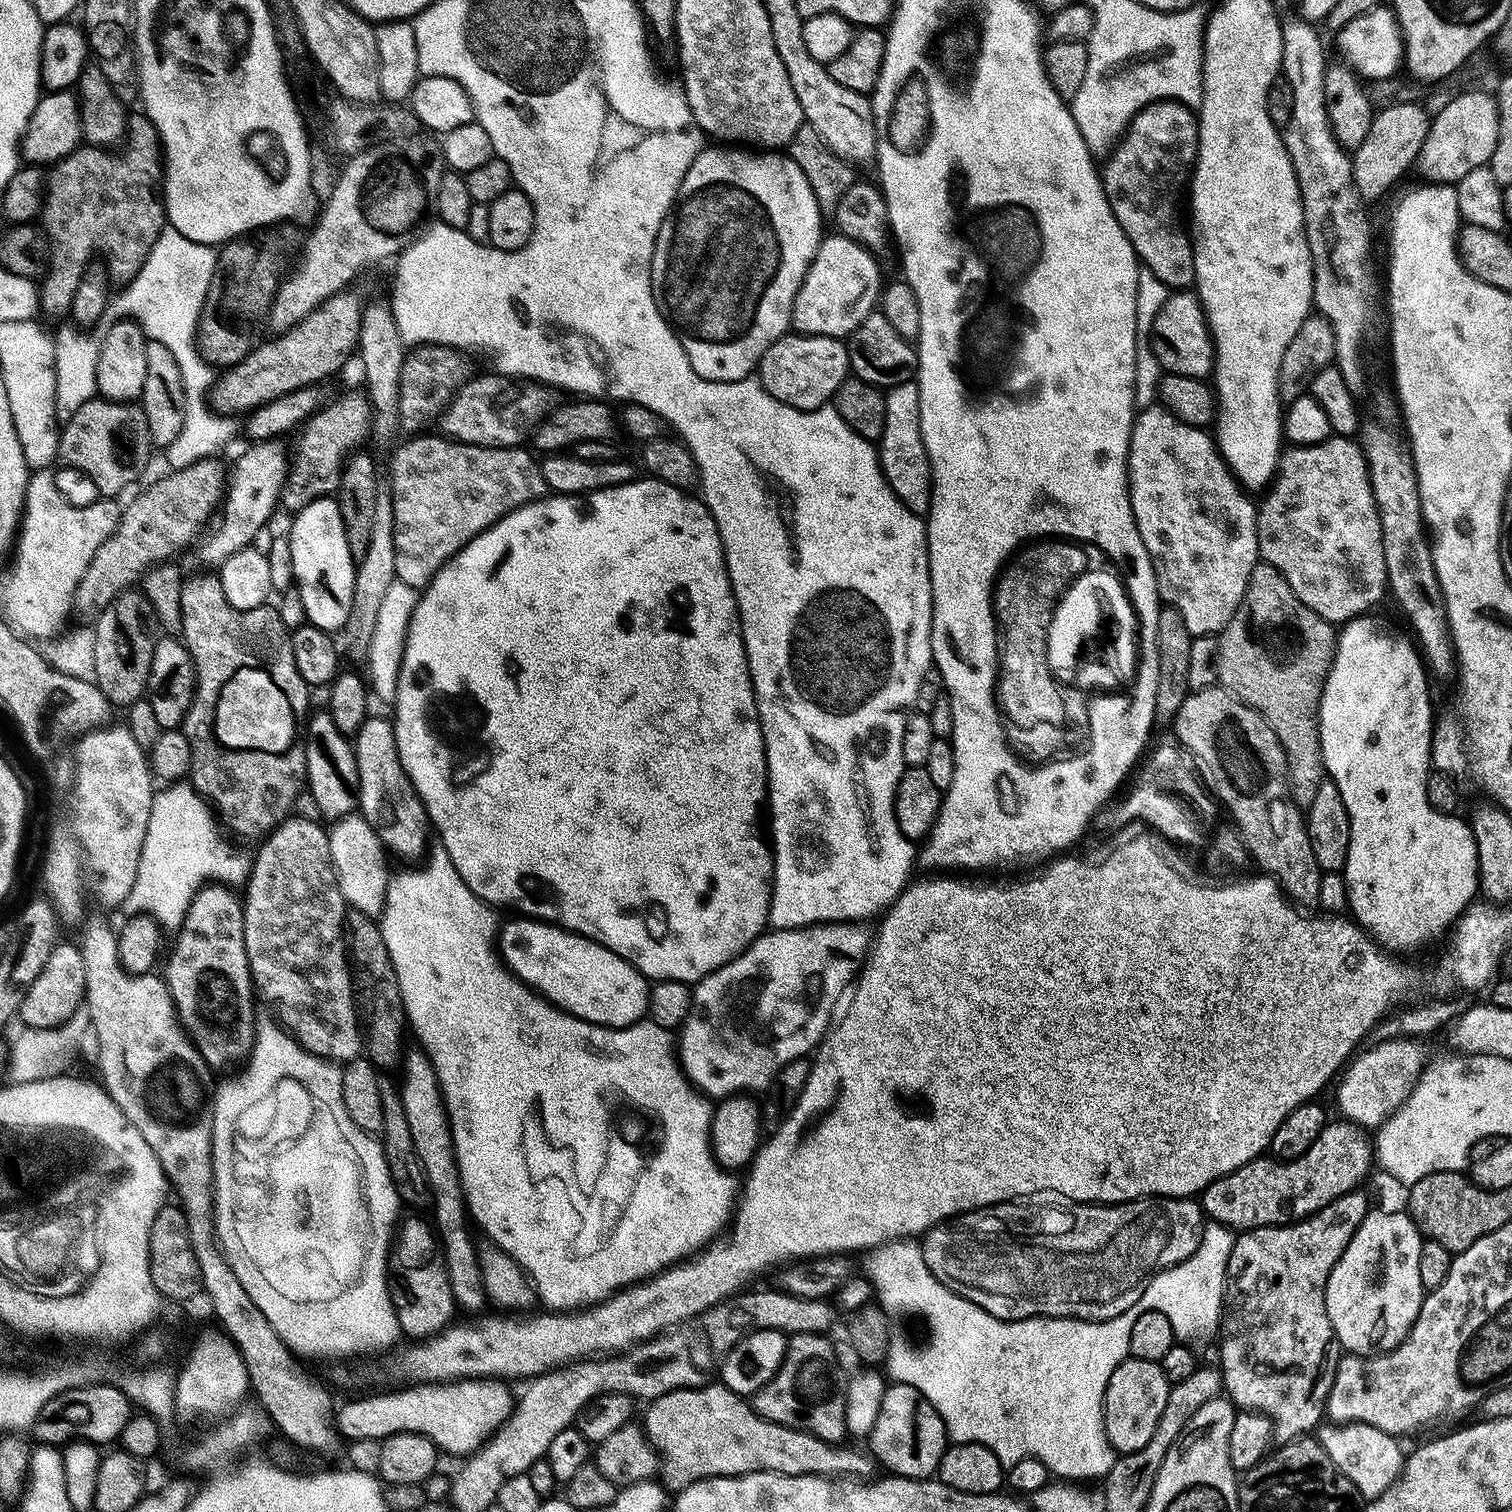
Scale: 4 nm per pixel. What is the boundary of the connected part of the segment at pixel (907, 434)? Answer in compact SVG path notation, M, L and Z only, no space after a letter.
M915 379L908 380L904 384L899 384L887 389L884 397L884 433L880 435L878 441L878 455L880 463L885 469L890 470L896 476L887 477L890 490L901 502L908 507L911 512L917 514L927 513L930 502L932 501L932 470L927 466L921 466L913 476L900 476L904 468L896 464L899 456L909 456L908 464L916 468L922 464L921 457L924 456L924 439L920 429L920 403L918 402L918 386Z

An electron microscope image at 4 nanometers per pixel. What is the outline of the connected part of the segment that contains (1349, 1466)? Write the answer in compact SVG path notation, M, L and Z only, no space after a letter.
M1361 1422L1331 1427L1319 1429L1320 1445L1326 1450L1332 1463L1340 1469L1340 1473L1350 1478L1350 1482L1354 1482L1357 1493L1365 1501L1378 1499L1384 1491L1399 1480L1405 1468L1406 1452L1400 1449L1399 1439L1395 1435Z

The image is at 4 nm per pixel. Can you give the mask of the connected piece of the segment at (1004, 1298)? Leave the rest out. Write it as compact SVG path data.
M1141 1198L1128 1200L1125 1204L1077 1204L1075 1202L1056 1202L1043 1208L1036 1202L1009 1202L985 1208L979 1212L965 1212L955 1222L945 1222L931 1228L922 1240L926 1266L950 1290L959 1292L961 1296L972 1300L982 1310L986 1310L999 1320L1031 1320L1034 1316L1071 1316L1073 1320L1112 1320L1118 1314L1135 1308L1142 1298L1148 1281L1158 1272L1181 1264L1190 1254L1198 1250L1200 1239L1204 1233L1206 1217L1197 1201L1192 1198Z

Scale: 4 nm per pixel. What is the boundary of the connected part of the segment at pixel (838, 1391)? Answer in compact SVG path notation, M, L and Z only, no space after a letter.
M810 1334L791 1337L788 1355L780 1365L780 1371L756 1391L750 1403L754 1411L765 1420L788 1422L796 1412L796 1388L800 1392L809 1391L804 1400L808 1407L807 1431L827 1444L839 1445L840 1439L849 1435L845 1385L842 1378L840 1382L840 1368L836 1365L836 1356L832 1353L832 1344L828 1338L814 1338Z

